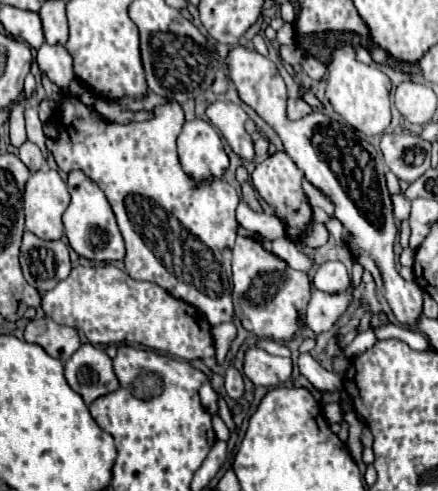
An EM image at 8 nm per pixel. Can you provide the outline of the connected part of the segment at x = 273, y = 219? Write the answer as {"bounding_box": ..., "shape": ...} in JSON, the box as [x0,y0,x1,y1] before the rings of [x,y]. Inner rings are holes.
{"bounding_box":[236,200,284,240],"shape":[[[240,200],[240,204],[238,204],[236,218],[238,218],[238,224],[242,228],[260,234],[266,240],[276,240],[284,232],[284,224],[282,224],[282,220],[278,216],[274,216],[274,214],[258,214],[244,200]]]}

